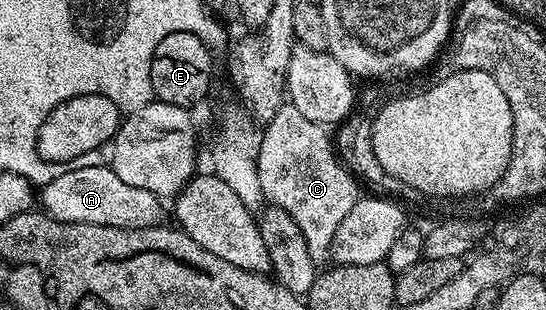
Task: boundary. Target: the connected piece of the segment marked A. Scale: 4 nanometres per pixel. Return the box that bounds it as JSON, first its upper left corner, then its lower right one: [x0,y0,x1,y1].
[41,165,163,228]

